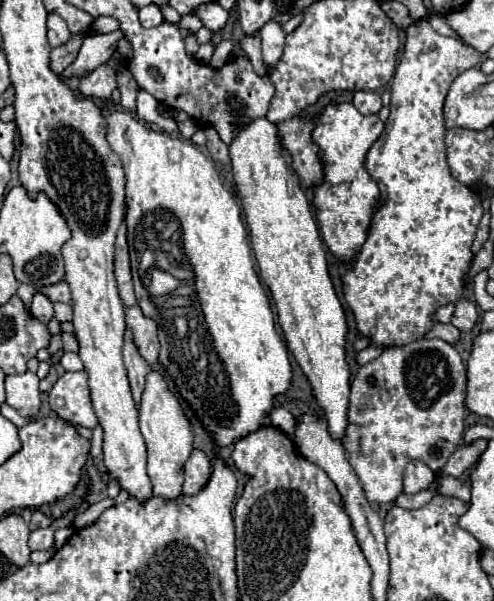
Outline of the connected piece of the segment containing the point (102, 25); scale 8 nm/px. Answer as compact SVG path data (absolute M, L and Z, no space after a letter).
M100 16L91 25L91 30L97 34L105 34L119 29L119 22L112 17Z

